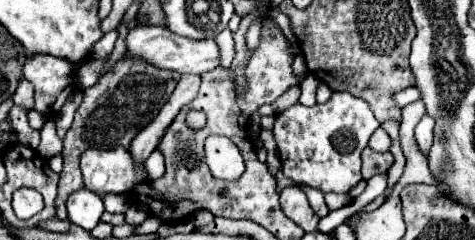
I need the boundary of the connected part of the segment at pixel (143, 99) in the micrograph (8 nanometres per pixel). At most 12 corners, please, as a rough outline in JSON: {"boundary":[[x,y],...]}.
{"boundary":[[116,62],[64,138],[56,216],[84,188],[88,148],[128,148],[168,102],[178,74]]}

